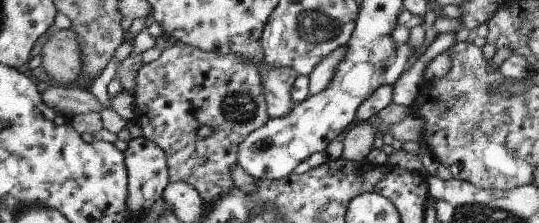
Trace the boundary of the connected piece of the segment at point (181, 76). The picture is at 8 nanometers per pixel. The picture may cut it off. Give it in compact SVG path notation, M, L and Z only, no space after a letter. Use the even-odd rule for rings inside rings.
M182 42L165 49L158 59L140 68L133 96L134 119L142 127L142 136L151 139L166 154L169 181L189 183L206 204L213 204L234 188L231 167L237 163L240 143L270 118L256 65L236 54L205 52ZM200 127L211 127L212 135L199 137Z

